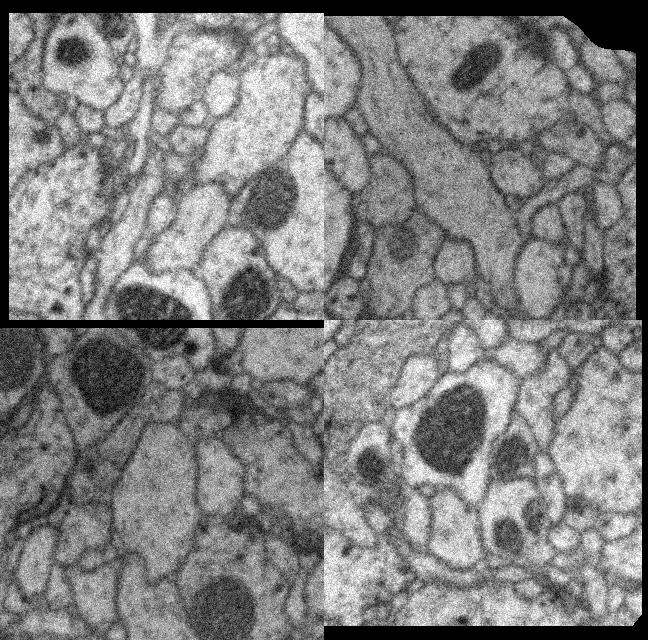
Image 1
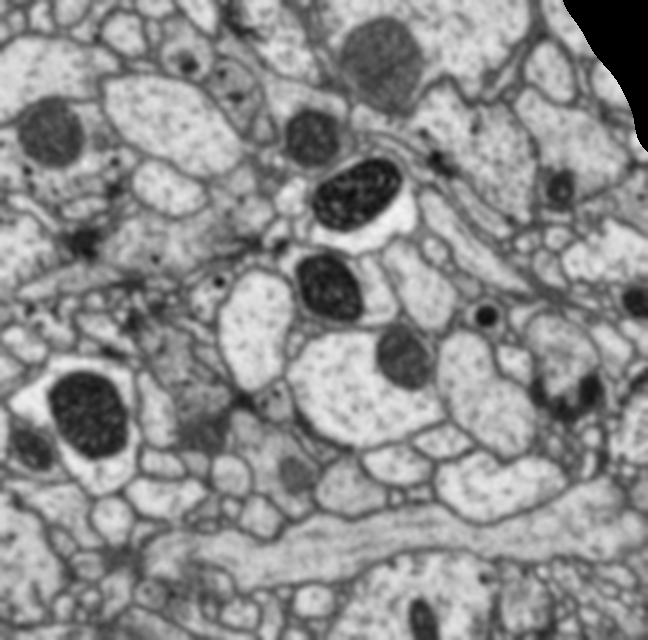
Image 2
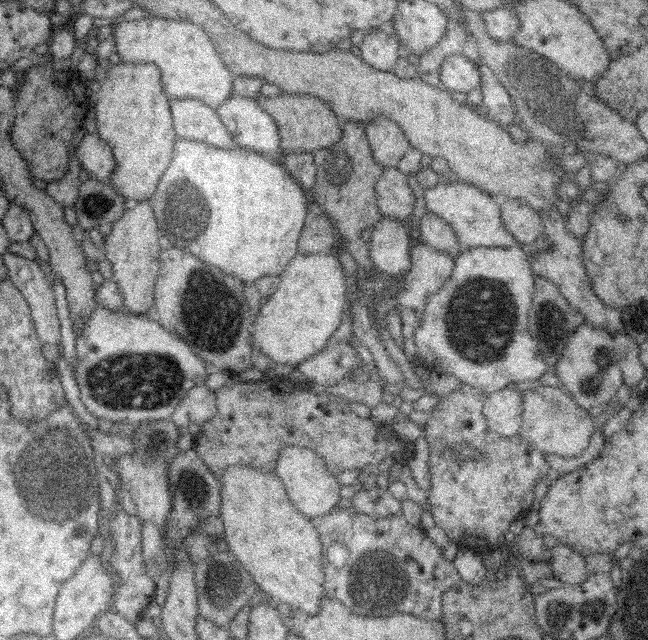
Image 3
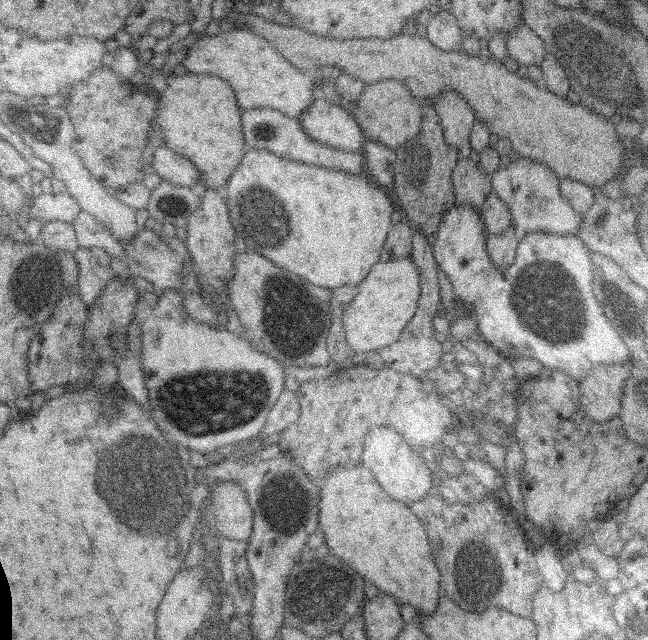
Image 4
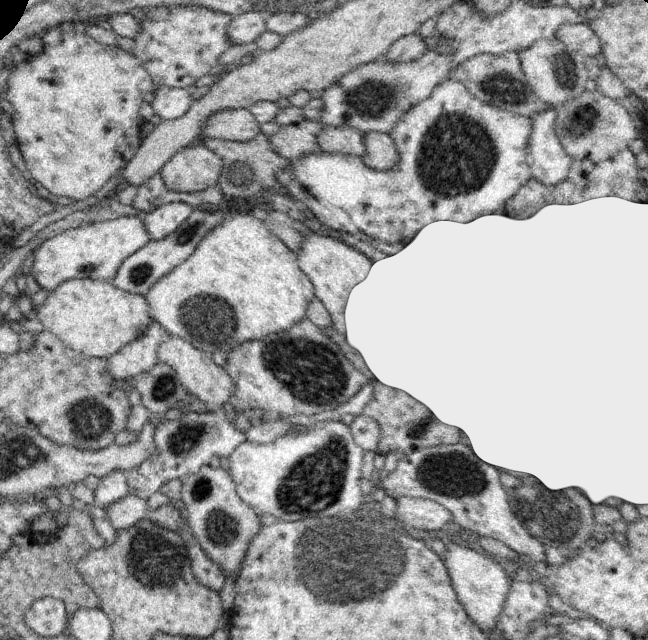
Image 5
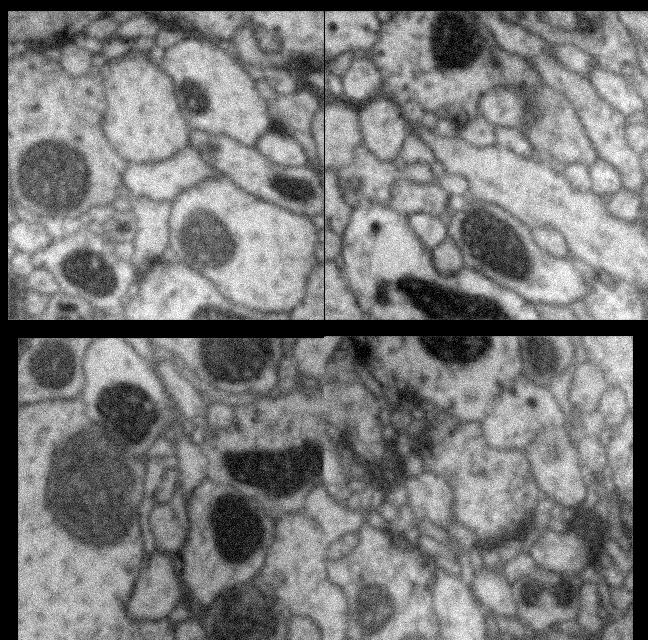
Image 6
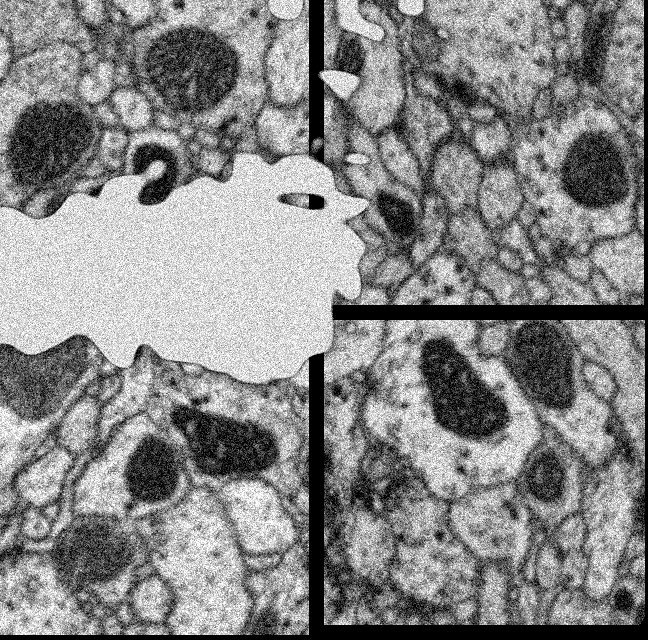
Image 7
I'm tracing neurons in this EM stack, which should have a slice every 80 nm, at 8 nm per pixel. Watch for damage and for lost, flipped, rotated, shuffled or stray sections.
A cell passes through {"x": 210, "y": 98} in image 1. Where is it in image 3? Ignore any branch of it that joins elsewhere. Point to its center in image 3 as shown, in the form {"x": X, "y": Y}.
{"x": 95, "y": 154}

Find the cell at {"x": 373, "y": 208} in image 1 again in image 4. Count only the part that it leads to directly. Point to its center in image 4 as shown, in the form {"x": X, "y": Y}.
{"x": 387, "y": 110}

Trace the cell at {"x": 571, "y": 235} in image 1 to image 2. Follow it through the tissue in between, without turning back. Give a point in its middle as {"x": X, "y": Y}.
{"x": 189, "y": 617}

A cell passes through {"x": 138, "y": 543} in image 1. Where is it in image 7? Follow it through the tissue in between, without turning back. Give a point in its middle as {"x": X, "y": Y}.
{"x": 198, "y": 557}

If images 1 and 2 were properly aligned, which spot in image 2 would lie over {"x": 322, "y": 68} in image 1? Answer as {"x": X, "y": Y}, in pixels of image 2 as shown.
{"x": 499, "y": 462}

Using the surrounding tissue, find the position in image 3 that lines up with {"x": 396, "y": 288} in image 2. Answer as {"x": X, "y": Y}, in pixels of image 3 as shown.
{"x": 151, "y": 277}

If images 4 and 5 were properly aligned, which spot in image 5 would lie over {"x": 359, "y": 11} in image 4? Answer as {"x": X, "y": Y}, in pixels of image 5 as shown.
{"x": 100, "y": 155}

